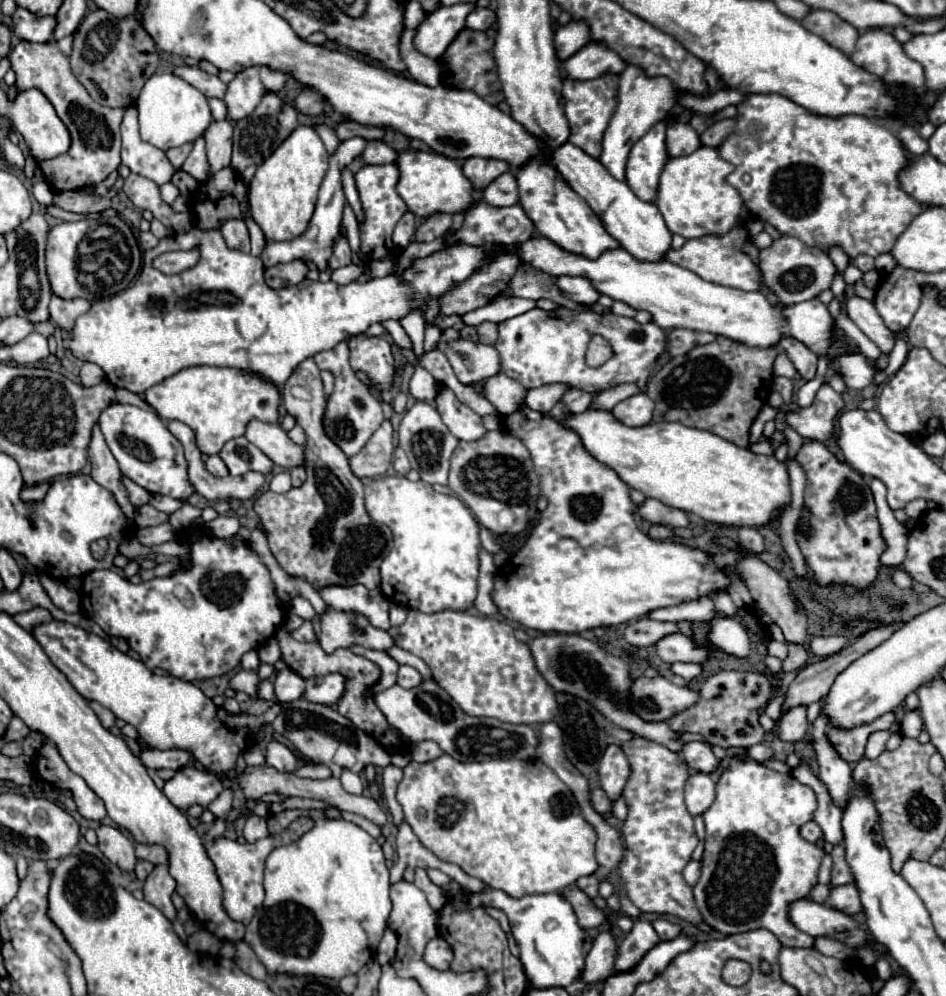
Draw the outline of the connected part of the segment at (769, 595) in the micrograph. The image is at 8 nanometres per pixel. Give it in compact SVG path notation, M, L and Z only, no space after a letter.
M745 557L743 561L739 561L737 571L741 573L743 583L751 591L751 597L757 603L757 607L765 615L769 615L775 625L781 627L785 641L795 643L795 645L805 645L805 641L807 641L807 615L805 615L803 609L799 609L797 597L791 591L787 579L783 575L779 575L775 569L771 569L767 563L763 563L763 561L755 559L755 557Z

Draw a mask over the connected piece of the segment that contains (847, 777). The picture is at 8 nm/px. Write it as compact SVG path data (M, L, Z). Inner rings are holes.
M819 715L817 721L813 723L813 741L815 741L815 755L819 763L819 779L825 783L833 805L841 807L847 805L847 797L851 797L851 767L847 761L843 761L833 745L825 737L825 727L829 725L825 715Z

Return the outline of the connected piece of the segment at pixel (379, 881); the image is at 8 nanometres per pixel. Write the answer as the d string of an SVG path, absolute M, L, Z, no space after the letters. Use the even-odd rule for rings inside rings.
M293 809L271 815L267 819L269 833L275 835L283 831L299 817L313 819L313 827L295 843L287 847L275 847L269 853L263 879L265 901L247 925L243 939L255 951L269 975L295 973L341 979L357 973L377 951L391 911L389 869L385 867L381 845L367 831L341 819L327 819L321 811Z

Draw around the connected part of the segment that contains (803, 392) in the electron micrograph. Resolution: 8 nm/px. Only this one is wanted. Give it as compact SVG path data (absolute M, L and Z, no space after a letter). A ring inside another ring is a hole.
M821 357L821 359L819 359L819 363L817 363L817 373L815 373L815 377L813 377L811 381L807 381L805 385L801 385L801 387L799 387L799 391L797 391L797 405L799 405L799 407L809 407L809 405L813 403L817 389L825 383L827 369L829 369L827 359L825 359L825 357Z

